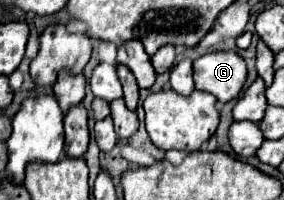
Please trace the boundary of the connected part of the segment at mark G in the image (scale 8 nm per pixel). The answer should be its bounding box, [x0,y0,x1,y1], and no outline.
[194,50,246,102]

